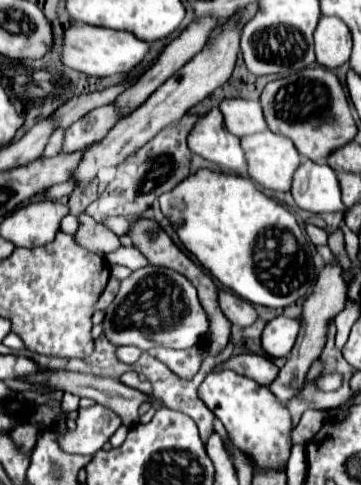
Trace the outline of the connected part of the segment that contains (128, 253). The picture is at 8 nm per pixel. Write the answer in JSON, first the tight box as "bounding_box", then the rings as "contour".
{"bounding_box":[105,246,148,269],"contour":[[[120,246],[120,249],[106,253],[105,259],[111,266],[124,265],[124,267],[130,267],[130,269],[140,269],[140,267],[148,265],[148,261],[142,257],[142,253],[132,246]]]}

